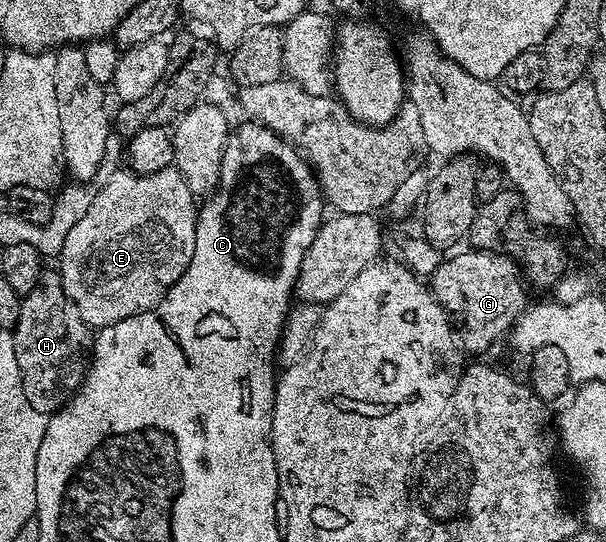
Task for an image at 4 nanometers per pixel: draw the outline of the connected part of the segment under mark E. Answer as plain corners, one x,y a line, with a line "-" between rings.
174,165
152,174
137,174
130,169
123,168
116,174
109,175
107,183
100,190
96,189
92,193
89,212
85,212
85,216
81,216
81,220
71,222
68,227
67,235
63,238
63,247
59,250
59,267
57,267
59,279
65,288
65,296
69,296
69,300
77,308
77,312
81,312
81,320
85,320
88,328
112,326
121,320
129,320
129,316
137,316
146,310
154,310
156,304
167,295
171,285
177,280
181,280
185,268
189,268
197,240
197,198
191,193
189,184
185,184
181,172
176,170

